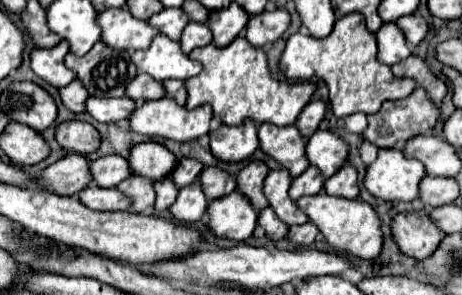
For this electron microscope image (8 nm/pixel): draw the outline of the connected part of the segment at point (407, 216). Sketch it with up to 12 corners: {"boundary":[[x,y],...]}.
{"boundary":[[424,211],[398,213],[400,251],[430,257],[446,237]]}

